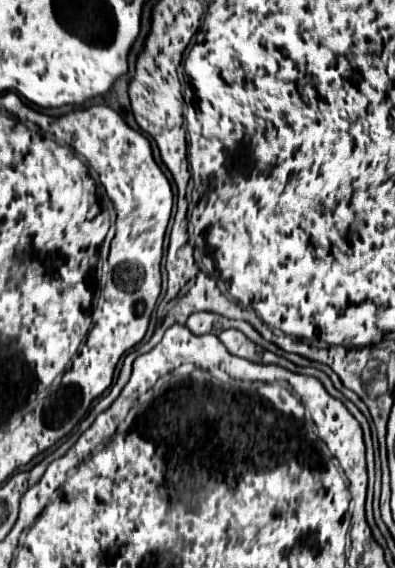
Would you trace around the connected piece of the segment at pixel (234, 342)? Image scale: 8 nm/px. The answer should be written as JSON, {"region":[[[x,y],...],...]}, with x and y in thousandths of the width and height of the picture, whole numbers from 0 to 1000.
{"region":[[[565,581],[549,595],[565,602],[565,609],[570,609],[585,623],[595,623],[595,627],[605,627],[605,630],[620,630],[620,634],[635,634],[635,637],[661,637],[661,641],[666,641],[666,637],[671,637],[671,641],[706,641],[706,644],[716,644],[716,648],[727,648],[727,651],[737,651],[737,655],[772,658],[772,662],[797,662],[797,665],[813,669],[813,676],[823,680],[823,687],[828,687],[838,697],[863,701],[863,694],[848,694],[853,687],[843,683],[843,676],[838,676],[838,669],[833,669],[828,658],[818,658],[813,651],[797,651],[797,648],[762,648],[762,644],[747,644],[742,637],[732,637],[732,634],[722,634],[722,630],[706,630],[701,623],[686,623],[686,620],[666,616],[661,609],[641,606],[641,602],[635,602],[615,585],[605,585],[605,581]]]}

